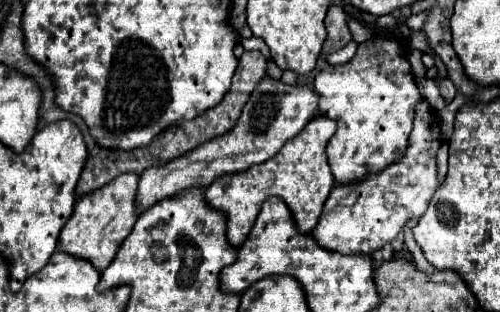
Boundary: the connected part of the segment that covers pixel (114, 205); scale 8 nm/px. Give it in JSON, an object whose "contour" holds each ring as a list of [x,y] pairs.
{"contour":[[[121,174],[107,186],[85,194],[75,202],[75,210],[67,224],[63,226],[59,234],[59,248],[75,258],[83,258],[95,266],[95,270],[105,270],[109,262],[115,258],[121,242],[129,236],[129,230],[133,230],[133,224],[137,222],[137,210],[135,210],[135,194],[137,194],[137,174]]]}

